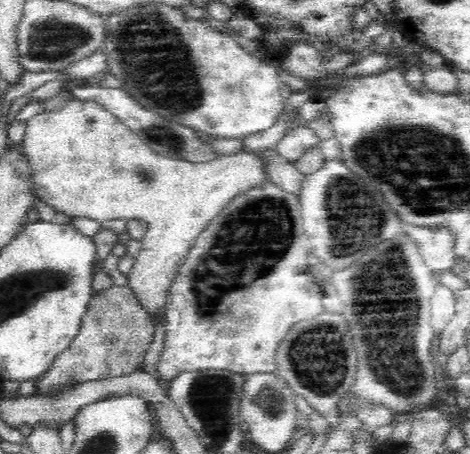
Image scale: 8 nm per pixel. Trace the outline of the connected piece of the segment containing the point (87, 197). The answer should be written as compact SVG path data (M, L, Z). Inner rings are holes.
M70 97L61 109L37 113L25 123L25 139L20 142L26 165L31 170L33 195L38 196L55 211L71 218L88 217L101 223L109 219L143 220L147 224L144 244L134 255L135 263L127 274L127 285L134 299L148 313L152 327L159 329L161 316L167 311L169 287L175 283L189 251L205 226L238 195L267 182L262 162L253 151L225 155L207 163L165 157L150 149L123 121L110 113L101 102L87 98Z

